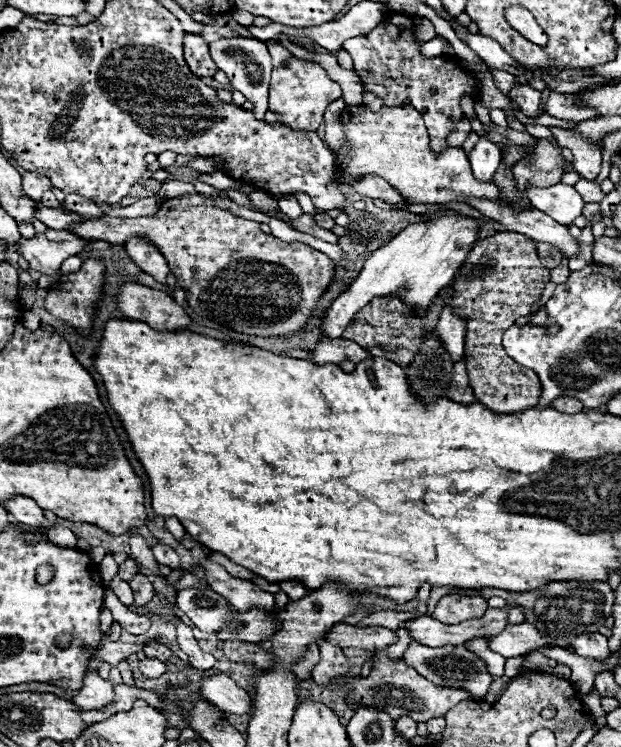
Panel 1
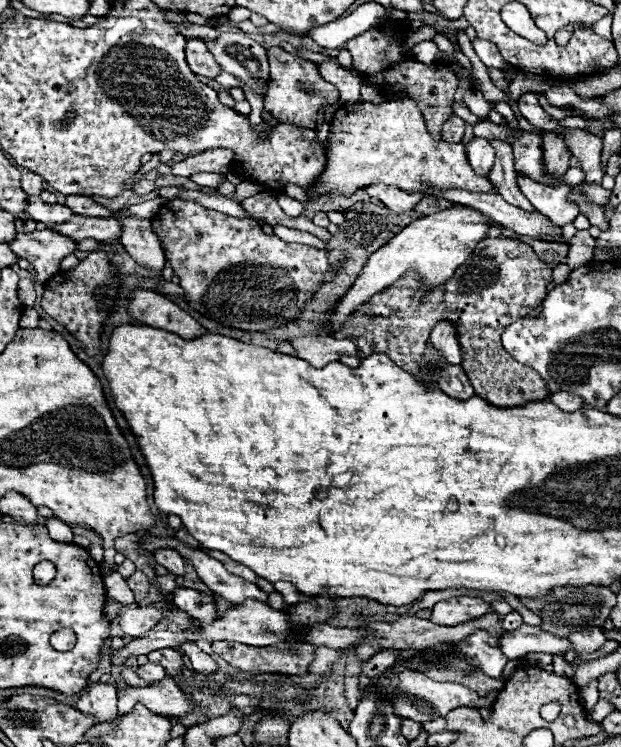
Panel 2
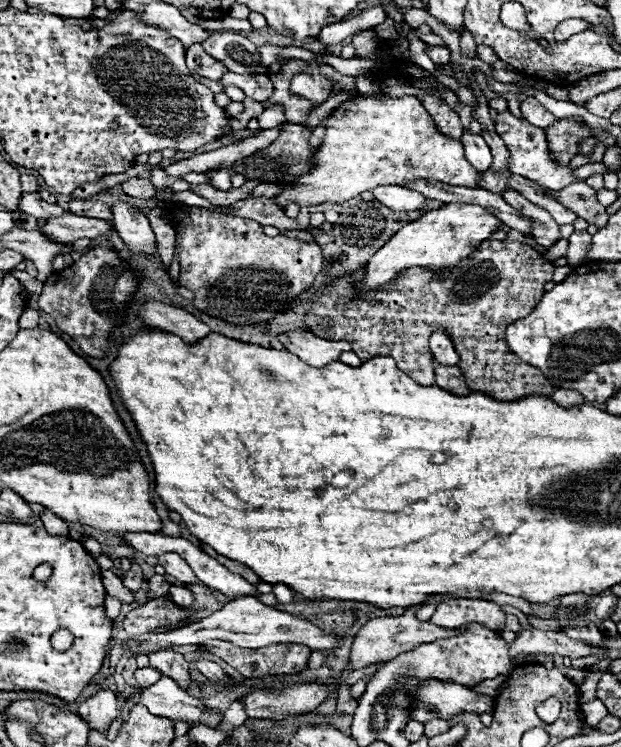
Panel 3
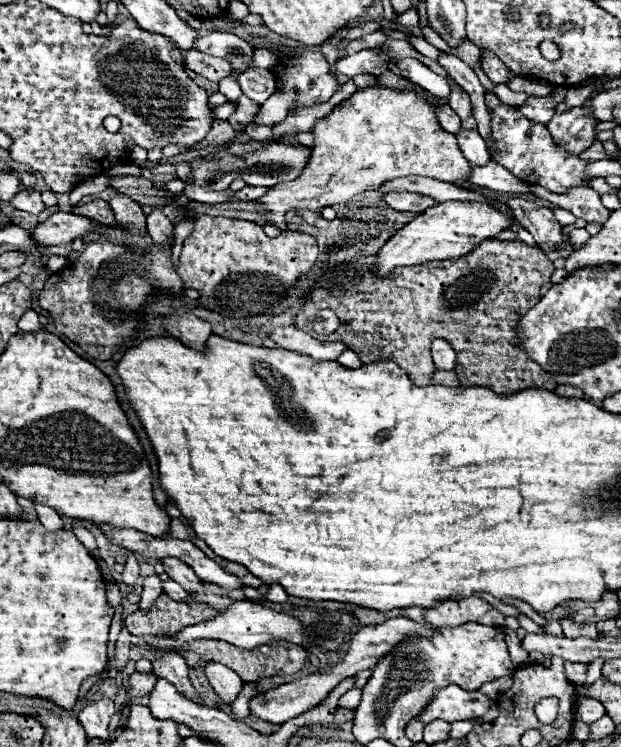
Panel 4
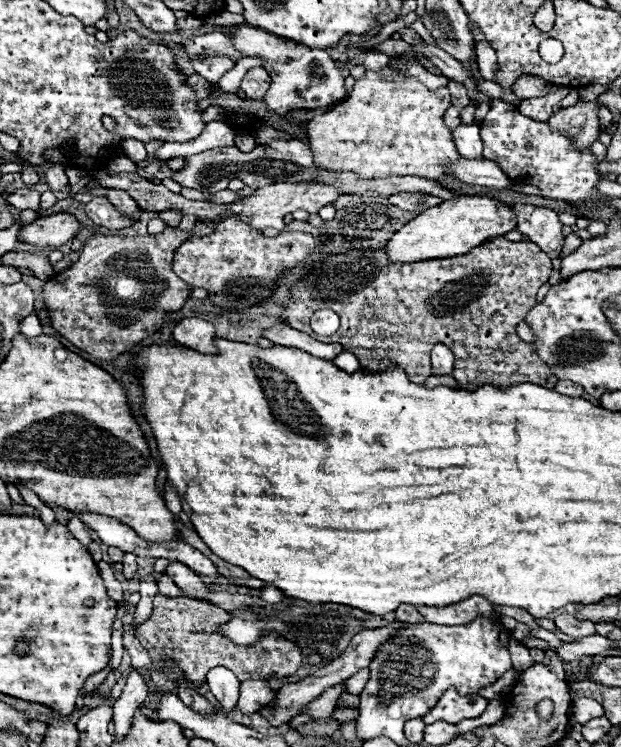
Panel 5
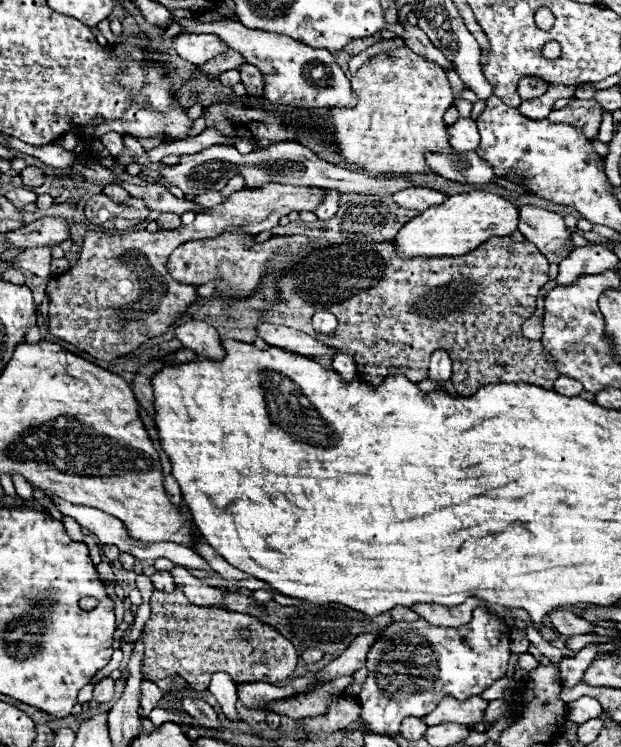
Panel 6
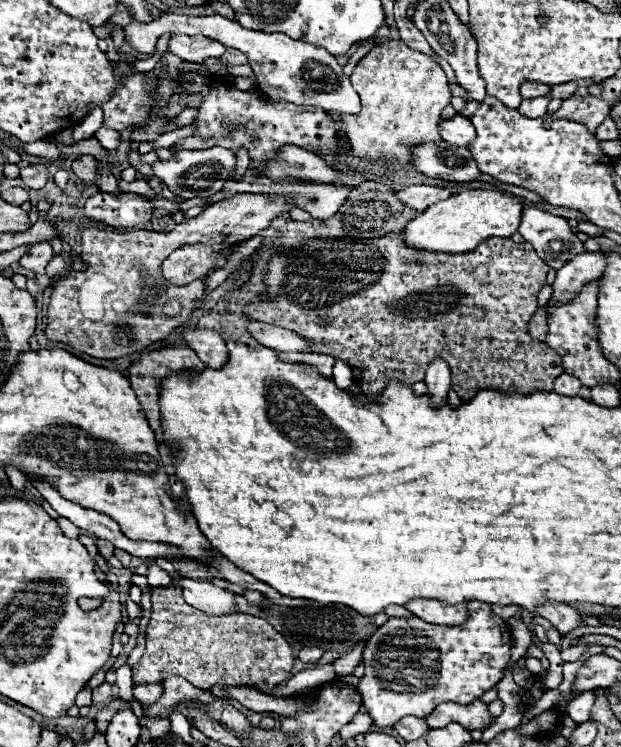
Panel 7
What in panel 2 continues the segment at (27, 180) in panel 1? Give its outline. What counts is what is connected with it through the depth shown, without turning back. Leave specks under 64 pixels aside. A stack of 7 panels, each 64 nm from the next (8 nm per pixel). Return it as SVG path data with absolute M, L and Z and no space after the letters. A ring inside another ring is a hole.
M28 172L28 174L22 176L22 188L24 188L24 192L28 196L40 196L44 186L46 186L46 182L38 174L34 174L34 172Z

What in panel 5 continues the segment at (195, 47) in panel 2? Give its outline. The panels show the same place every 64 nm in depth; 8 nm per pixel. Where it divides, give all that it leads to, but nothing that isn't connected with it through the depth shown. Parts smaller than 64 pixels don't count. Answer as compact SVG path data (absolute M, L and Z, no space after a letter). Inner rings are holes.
M216 56L216 58L204 58L204 60L192 60L192 66L196 74L204 76L208 82L218 82L228 70L234 68L234 60L226 56Z

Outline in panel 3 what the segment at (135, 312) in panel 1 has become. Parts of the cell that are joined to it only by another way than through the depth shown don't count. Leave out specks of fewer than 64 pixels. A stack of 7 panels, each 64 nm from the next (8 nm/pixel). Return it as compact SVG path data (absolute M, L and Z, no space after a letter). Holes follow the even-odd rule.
M148 302L148 304L142 304L140 314L146 324L152 324L164 332L176 334L188 344L196 344L196 340L202 340L210 334L210 328L204 322L200 322L196 316L192 316L182 308Z

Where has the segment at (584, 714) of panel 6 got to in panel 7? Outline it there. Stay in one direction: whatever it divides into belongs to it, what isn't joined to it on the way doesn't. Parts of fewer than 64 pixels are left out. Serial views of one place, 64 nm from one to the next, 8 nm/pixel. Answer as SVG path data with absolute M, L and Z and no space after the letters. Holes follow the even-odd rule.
M582 692L582 694L578 694L578 696L568 704L568 716L570 716L576 724L588 722L588 720L590 720L592 704L594 704L594 694L592 694L592 692Z

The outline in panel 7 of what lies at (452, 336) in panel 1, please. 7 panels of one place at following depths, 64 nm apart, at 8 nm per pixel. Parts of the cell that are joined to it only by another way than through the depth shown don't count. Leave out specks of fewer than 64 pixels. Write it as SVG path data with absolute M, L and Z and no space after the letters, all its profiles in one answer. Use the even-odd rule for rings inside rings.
M436 358L430 368L426 370L426 386L428 386L428 396L432 408L440 408L446 402L446 394L450 390L450 368L444 360Z

